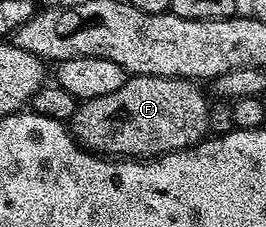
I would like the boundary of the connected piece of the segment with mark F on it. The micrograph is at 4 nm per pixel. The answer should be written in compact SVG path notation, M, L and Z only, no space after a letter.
M168 76L127 77L116 92L85 99L68 123L79 146L98 156L117 156L122 160L161 158L177 150L188 150L207 137L210 102L202 95L197 81Z

